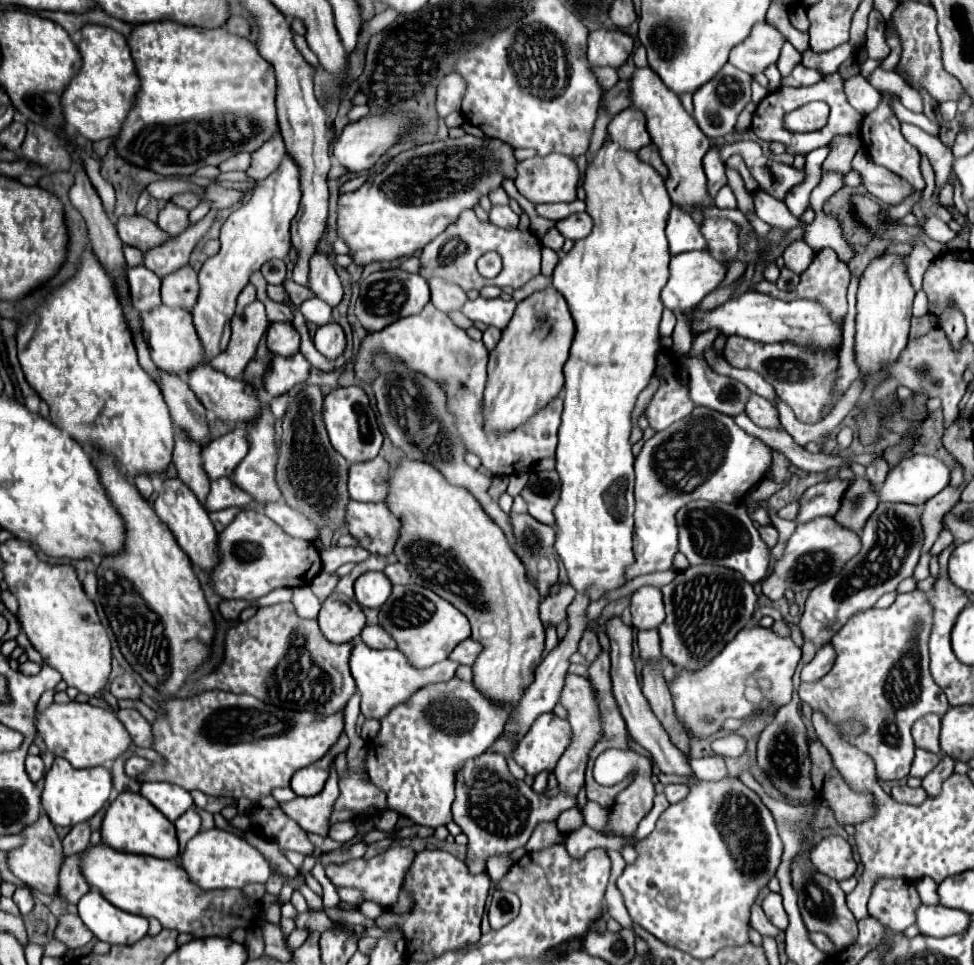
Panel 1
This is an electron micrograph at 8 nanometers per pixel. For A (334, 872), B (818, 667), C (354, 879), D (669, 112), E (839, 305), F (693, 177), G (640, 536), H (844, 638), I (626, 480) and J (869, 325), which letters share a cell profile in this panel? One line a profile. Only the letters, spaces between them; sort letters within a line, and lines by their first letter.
A C
B
D F
E
G
H
I
J

